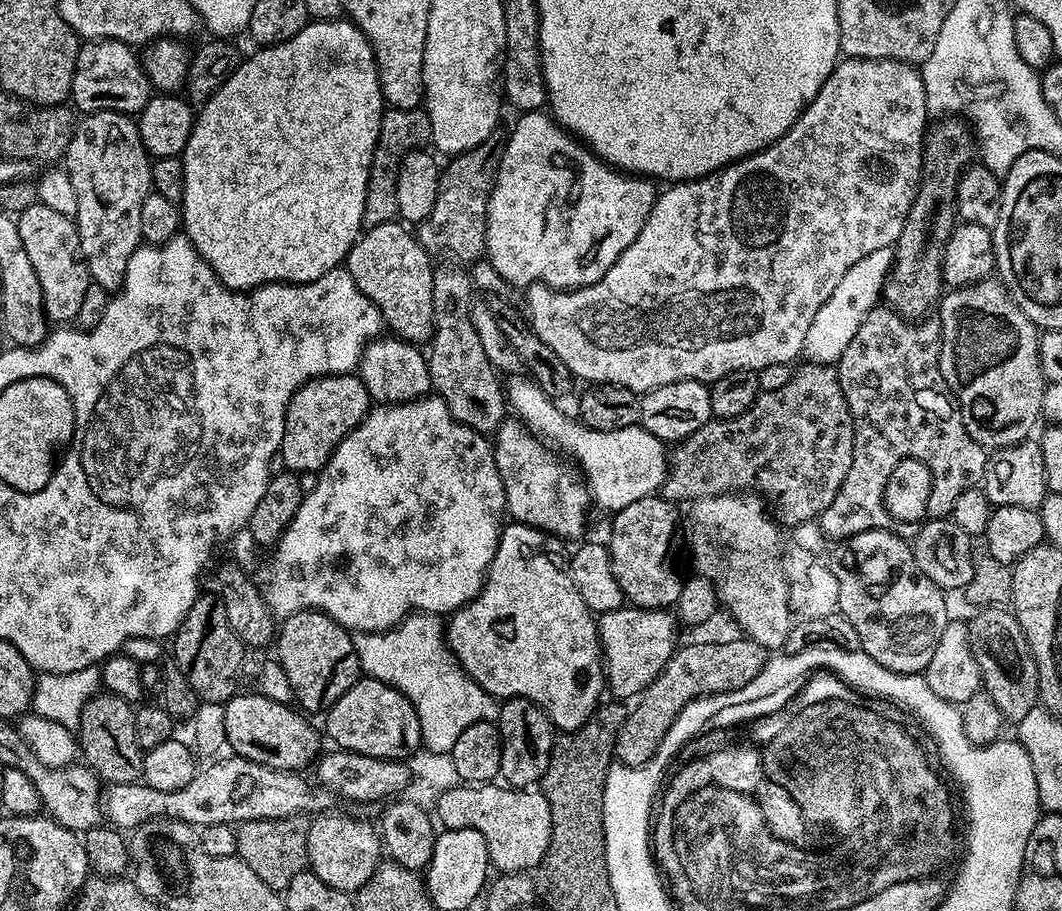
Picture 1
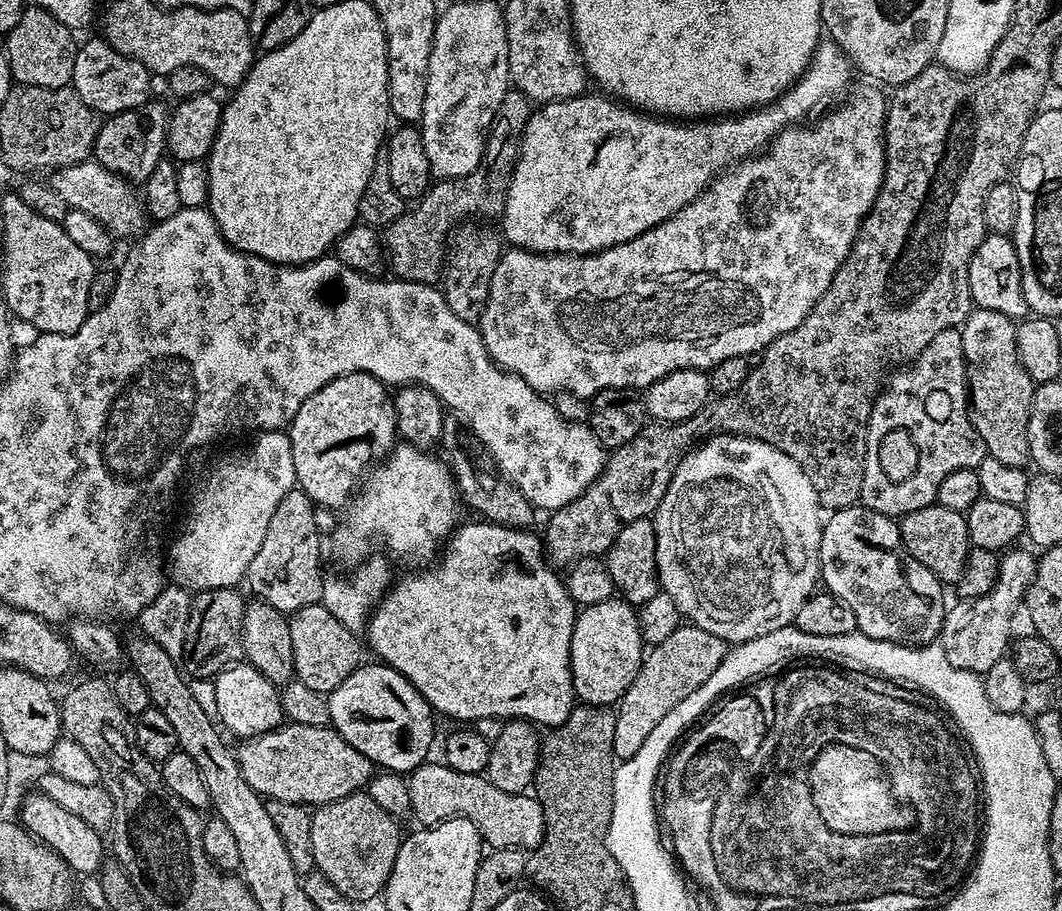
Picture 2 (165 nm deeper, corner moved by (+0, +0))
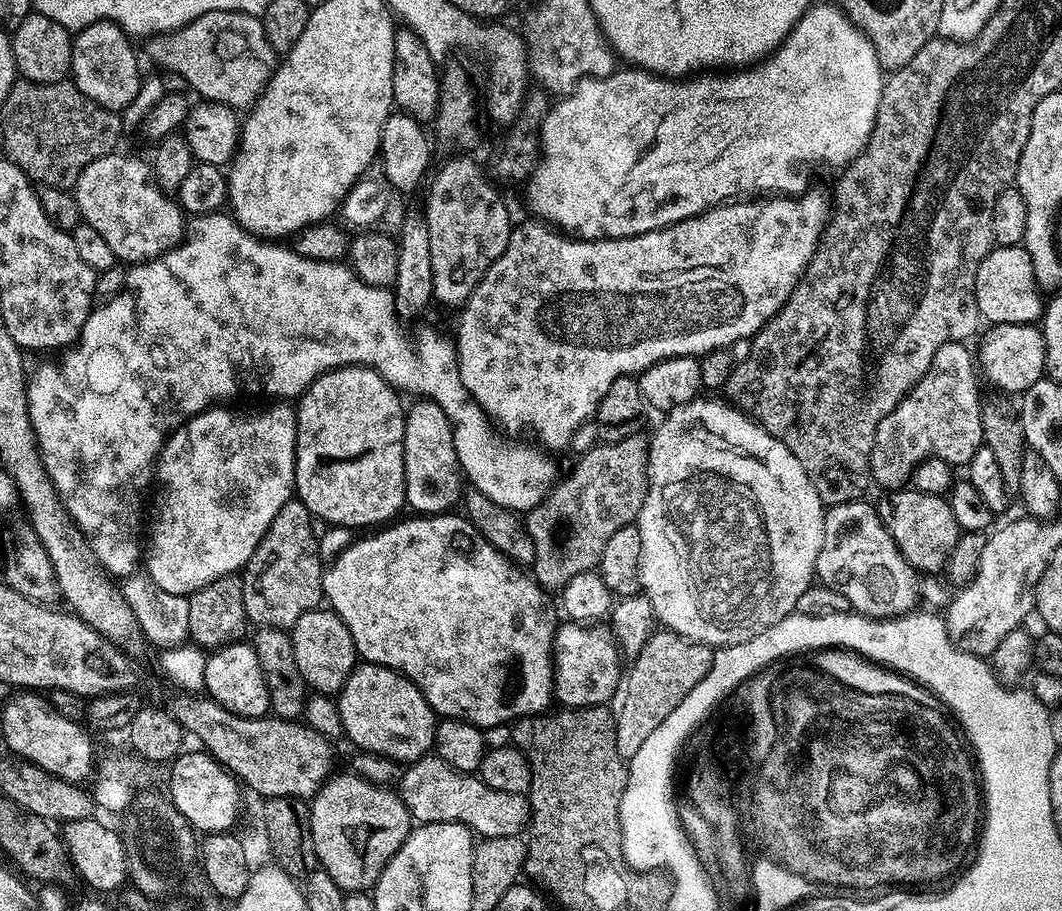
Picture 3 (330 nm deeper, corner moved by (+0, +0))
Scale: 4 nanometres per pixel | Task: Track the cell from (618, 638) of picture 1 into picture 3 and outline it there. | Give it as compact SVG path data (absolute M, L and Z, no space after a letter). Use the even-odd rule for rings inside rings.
M564 622L556 629L556 639L554 641L554 696L557 701L561 700L564 708L589 708L595 704L608 704L617 695L622 679L622 657L620 649L617 648L615 640L612 638L611 631L604 626L585 626L575 622Z

